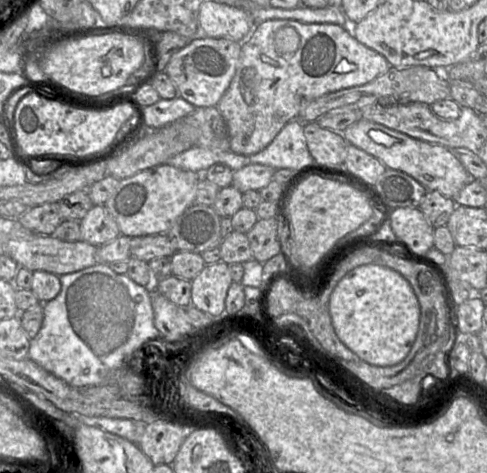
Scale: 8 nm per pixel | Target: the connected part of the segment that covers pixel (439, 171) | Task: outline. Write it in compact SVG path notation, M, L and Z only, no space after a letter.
M360 119L342 132L346 141L379 159L386 168L404 172L428 191L438 191L454 199L470 180L465 167L458 160L454 151L438 144L432 144L412 138L401 132L389 129L381 124Z

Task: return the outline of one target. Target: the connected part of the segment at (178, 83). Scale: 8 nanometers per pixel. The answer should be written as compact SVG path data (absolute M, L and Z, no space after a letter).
M200 32L171 56L165 72L175 85L178 95L195 108L216 106L235 75L240 52L241 42L211 38Z

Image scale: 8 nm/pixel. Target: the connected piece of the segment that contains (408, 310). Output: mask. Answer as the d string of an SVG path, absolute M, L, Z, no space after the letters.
M366 264L348 272L329 300L329 313L340 341L368 364L393 366L409 354L419 328L420 305L409 282L397 271Z

